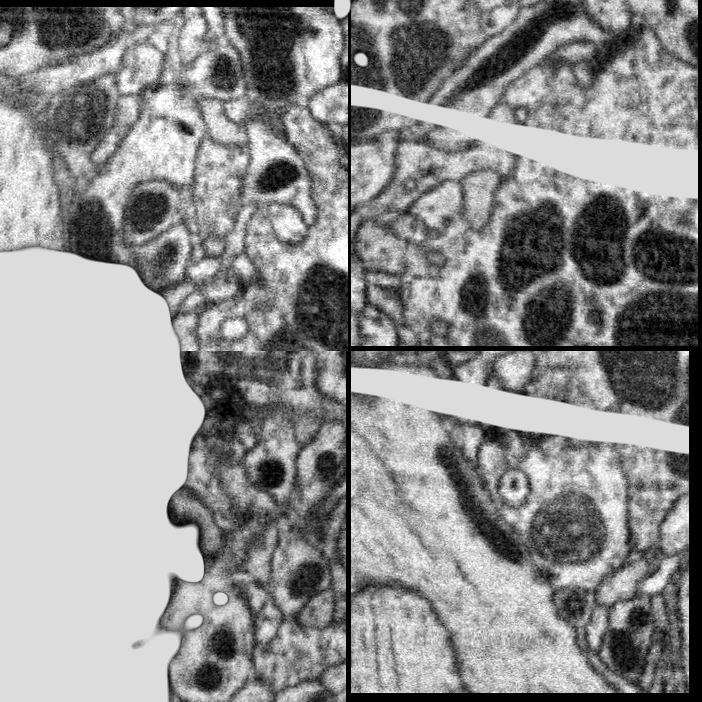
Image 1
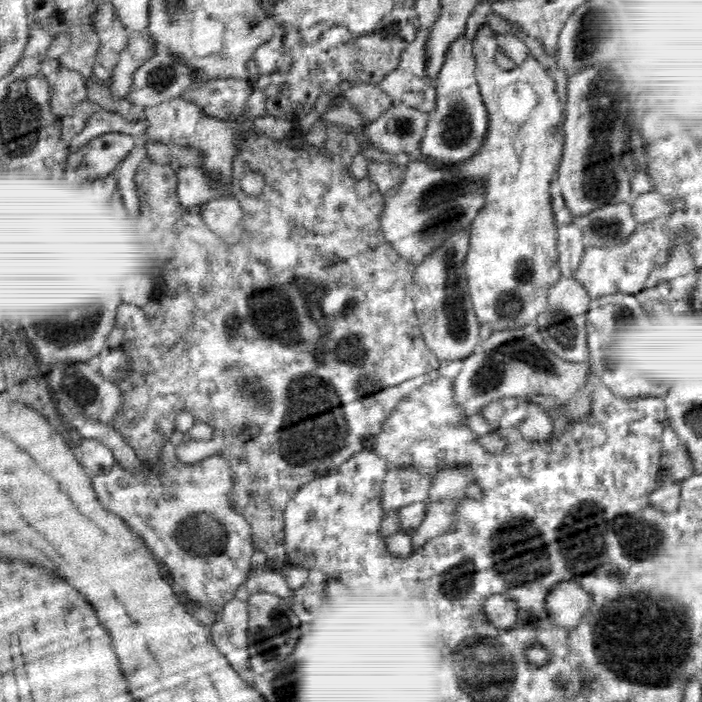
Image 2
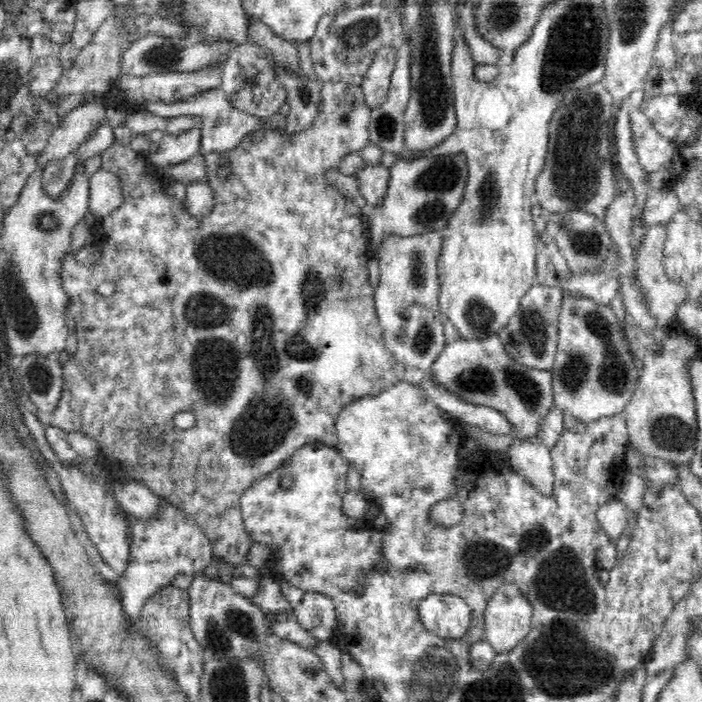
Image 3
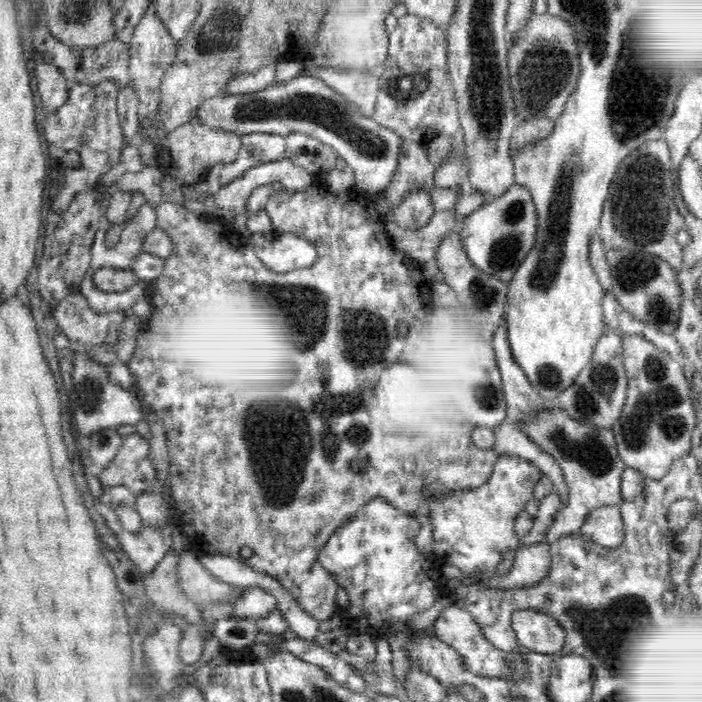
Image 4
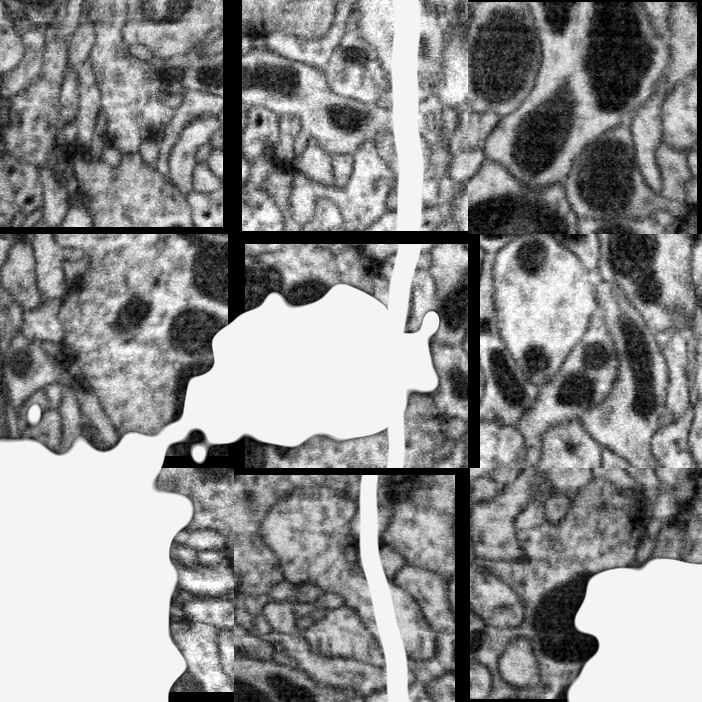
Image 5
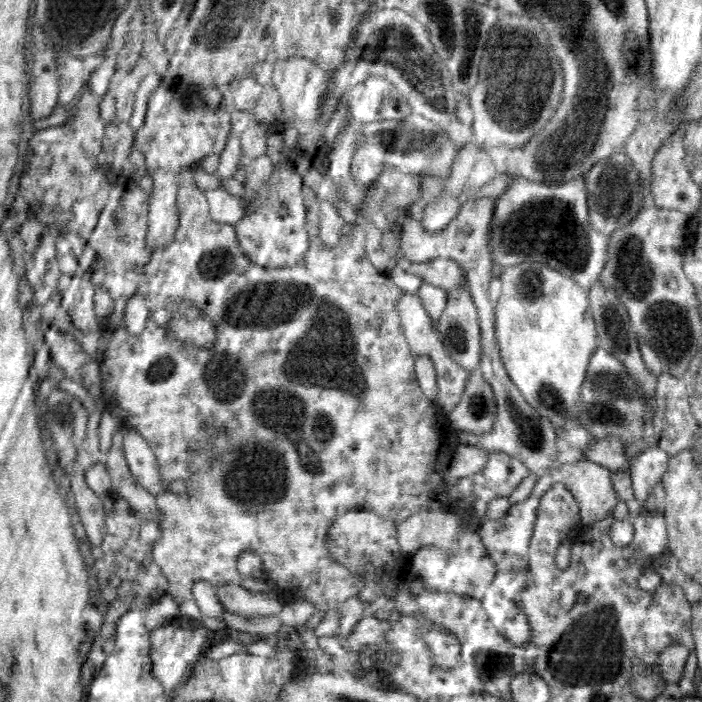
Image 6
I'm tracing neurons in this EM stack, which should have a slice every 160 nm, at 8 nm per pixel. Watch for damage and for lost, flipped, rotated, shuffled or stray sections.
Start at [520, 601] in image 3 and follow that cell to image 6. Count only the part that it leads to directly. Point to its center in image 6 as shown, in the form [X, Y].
[531, 692]

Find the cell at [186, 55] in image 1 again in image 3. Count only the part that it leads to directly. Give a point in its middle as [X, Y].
[96, 4]

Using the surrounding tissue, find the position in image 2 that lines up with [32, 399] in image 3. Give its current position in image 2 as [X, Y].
[73, 425]

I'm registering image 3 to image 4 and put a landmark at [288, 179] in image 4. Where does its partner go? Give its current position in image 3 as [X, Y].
[227, 127]

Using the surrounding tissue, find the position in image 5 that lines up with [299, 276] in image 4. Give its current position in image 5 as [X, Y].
[258, 253]

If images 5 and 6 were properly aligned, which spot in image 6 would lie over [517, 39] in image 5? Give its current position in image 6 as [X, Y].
[533, 54]

